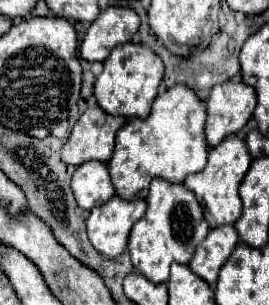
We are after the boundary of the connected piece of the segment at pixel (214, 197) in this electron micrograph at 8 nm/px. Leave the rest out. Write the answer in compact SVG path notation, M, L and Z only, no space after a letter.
M228 136L226 140L222 140L216 148L212 148L208 152L208 164L202 172L190 174L184 180L184 186L194 192L194 196L198 198L202 210L204 210L204 218L210 224L210 228L218 228L224 224L234 224L238 220L238 216L242 214L242 200L238 194L238 186L244 178L244 174L248 172L252 158L250 154L246 154L246 142L238 136Z

